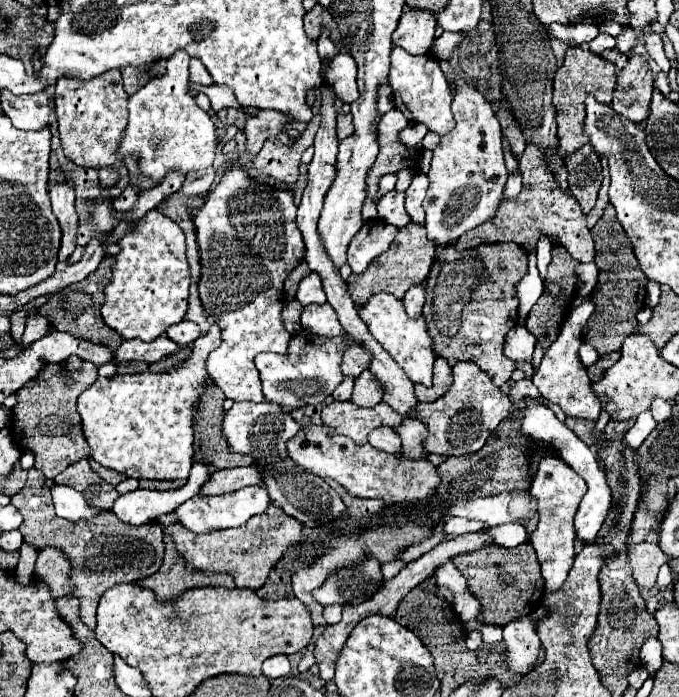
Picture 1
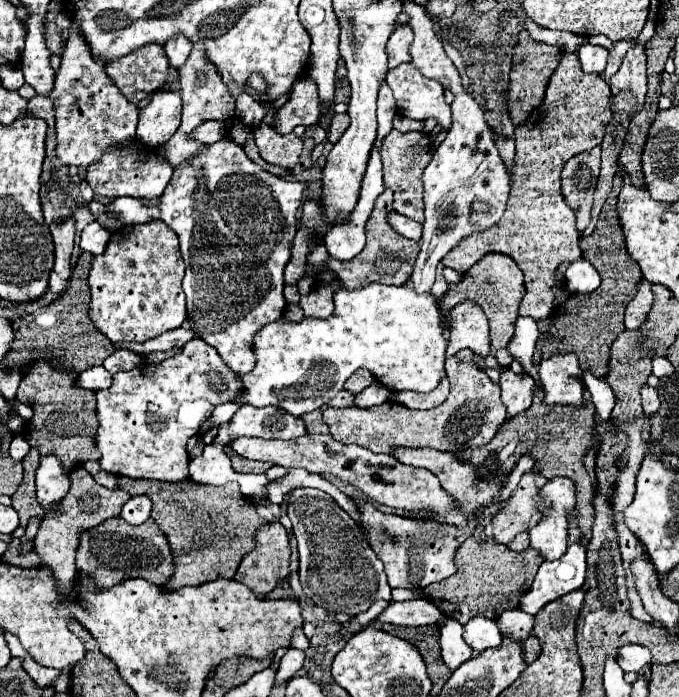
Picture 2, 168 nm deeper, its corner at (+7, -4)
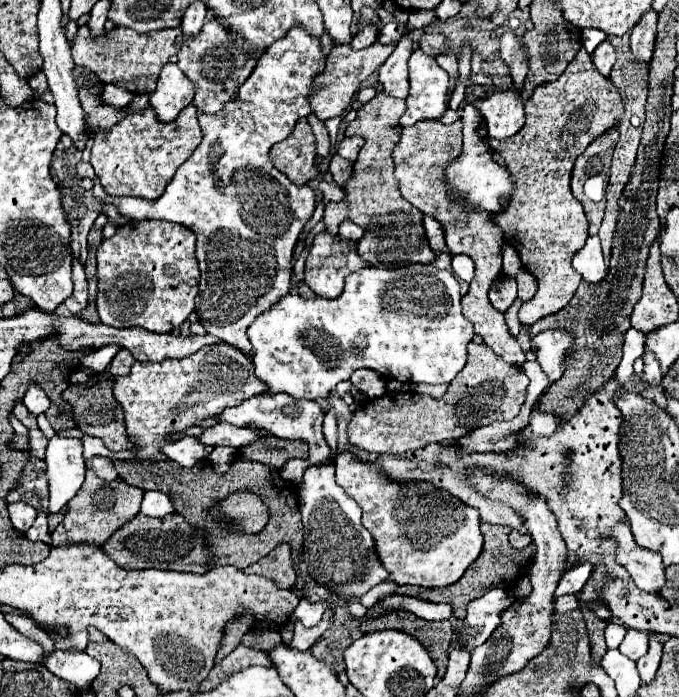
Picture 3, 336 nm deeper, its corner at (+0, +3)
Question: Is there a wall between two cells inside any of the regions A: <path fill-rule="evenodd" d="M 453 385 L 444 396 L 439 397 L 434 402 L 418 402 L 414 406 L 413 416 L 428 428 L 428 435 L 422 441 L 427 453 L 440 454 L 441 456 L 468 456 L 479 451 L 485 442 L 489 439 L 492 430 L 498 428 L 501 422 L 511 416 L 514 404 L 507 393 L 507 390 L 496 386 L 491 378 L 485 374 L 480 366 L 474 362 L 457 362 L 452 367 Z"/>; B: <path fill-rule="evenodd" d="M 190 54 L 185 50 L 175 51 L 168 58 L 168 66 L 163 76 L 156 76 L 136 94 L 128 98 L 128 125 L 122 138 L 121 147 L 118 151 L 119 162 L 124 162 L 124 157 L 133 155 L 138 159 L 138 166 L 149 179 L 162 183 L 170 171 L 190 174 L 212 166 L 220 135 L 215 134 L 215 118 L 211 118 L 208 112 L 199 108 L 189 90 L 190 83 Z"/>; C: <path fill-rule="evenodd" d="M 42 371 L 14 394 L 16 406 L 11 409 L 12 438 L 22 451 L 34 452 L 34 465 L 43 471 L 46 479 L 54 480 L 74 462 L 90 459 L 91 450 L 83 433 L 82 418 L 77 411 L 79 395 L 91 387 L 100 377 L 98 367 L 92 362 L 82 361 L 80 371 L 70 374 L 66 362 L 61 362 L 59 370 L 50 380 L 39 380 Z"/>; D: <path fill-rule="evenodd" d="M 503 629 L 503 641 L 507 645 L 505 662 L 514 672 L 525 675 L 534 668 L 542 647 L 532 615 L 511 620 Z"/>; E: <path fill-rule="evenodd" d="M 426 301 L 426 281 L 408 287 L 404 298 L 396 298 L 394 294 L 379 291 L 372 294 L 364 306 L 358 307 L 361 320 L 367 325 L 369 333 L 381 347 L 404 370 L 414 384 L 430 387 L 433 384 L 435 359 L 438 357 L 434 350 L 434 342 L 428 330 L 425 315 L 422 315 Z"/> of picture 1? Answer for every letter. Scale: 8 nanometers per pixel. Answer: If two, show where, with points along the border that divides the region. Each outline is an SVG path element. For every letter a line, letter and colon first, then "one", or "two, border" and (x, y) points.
A: one
B: one
C: one
D: one
E: two, border (402, 298), (404, 310), (408, 314), (411, 316), (421, 315)

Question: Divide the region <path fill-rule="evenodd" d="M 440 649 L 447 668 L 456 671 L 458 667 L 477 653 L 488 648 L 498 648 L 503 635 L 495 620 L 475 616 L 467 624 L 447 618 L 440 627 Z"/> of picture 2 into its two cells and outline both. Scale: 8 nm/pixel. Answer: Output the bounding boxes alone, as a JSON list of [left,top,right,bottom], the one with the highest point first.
[[464,616,503,653],[440,618,475,671]]

